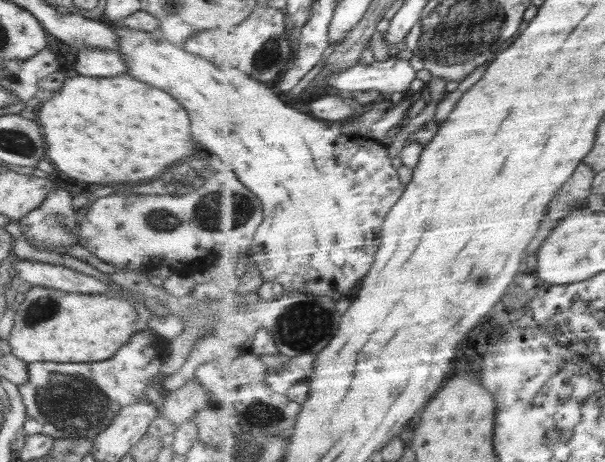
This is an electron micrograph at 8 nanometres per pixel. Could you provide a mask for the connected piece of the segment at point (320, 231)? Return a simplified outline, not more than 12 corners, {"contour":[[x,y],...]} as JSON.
{"contour":[[108,26],[135,80],[264,205],[247,256],[353,294],[402,183],[238,68]]}

